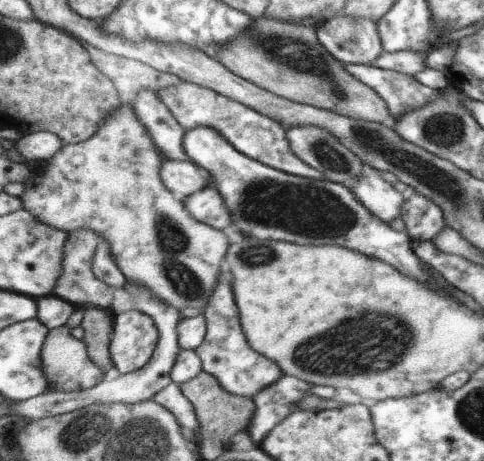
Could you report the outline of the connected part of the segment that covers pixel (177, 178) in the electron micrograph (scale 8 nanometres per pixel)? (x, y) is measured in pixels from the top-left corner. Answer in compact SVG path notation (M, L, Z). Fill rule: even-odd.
M167 159L161 163L159 176L169 192L180 200L205 187L207 174L191 161Z

